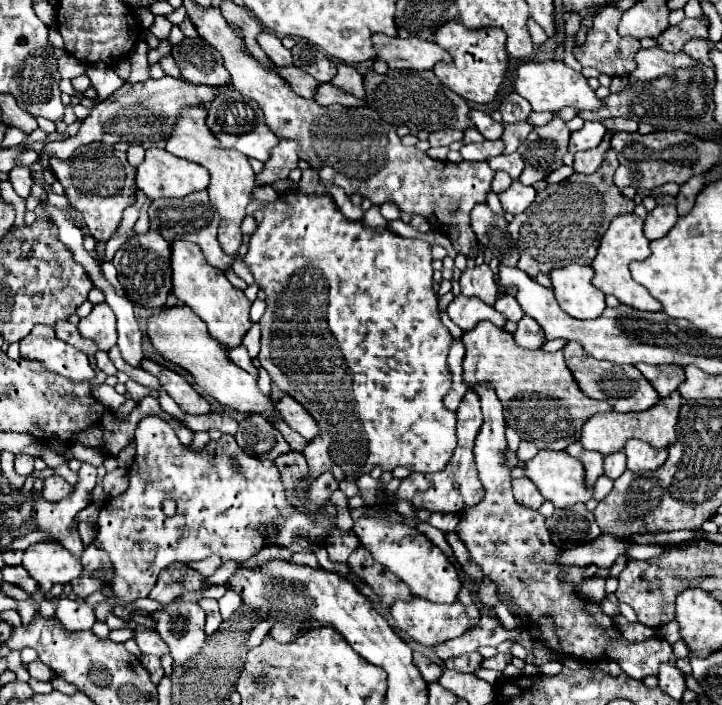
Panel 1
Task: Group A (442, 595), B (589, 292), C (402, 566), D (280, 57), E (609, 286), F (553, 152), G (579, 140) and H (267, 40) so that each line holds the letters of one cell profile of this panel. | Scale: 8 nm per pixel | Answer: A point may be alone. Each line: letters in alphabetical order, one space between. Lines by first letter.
A C
B
D H
E
F
G

